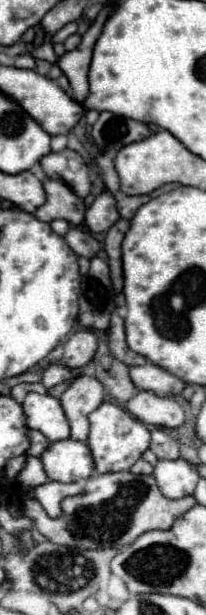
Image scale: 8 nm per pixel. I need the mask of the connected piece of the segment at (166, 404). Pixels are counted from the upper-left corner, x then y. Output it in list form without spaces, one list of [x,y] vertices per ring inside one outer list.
[[[139,390],[125,408],[141,422],[163,428],[177,428],[185,422],[185,412],[173,398],[163,398],[147,390]]]

